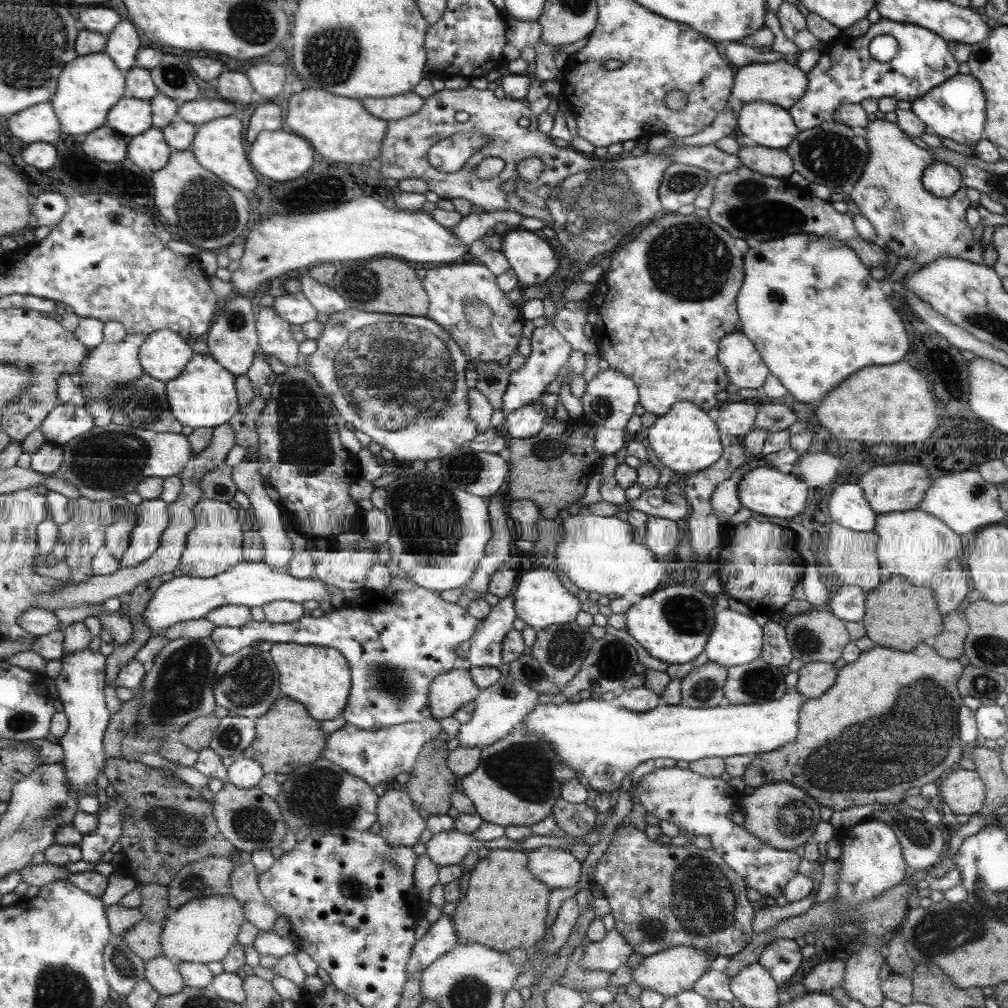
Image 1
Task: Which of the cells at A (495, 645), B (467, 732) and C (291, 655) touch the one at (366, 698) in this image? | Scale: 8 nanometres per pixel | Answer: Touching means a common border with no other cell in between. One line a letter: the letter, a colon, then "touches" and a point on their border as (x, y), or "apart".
A: touches (474, 629)
B: apart
C: touches (328, 647)

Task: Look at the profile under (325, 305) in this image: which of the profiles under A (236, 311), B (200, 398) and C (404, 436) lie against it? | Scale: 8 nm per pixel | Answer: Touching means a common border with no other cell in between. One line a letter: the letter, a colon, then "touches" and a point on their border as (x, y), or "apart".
A: apart
B: apart
C: touches (338, 311)

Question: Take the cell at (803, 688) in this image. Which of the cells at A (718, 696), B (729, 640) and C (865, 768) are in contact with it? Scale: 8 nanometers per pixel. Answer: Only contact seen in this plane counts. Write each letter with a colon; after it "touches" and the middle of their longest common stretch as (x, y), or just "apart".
A: apart
B: apart
C: touches (825, 690)

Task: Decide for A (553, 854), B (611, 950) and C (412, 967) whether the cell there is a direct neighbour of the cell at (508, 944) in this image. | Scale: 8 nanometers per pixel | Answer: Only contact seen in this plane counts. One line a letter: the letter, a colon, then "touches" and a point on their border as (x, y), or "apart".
A: touches (532, 872)
B: apart
C: touches (454, 929)

